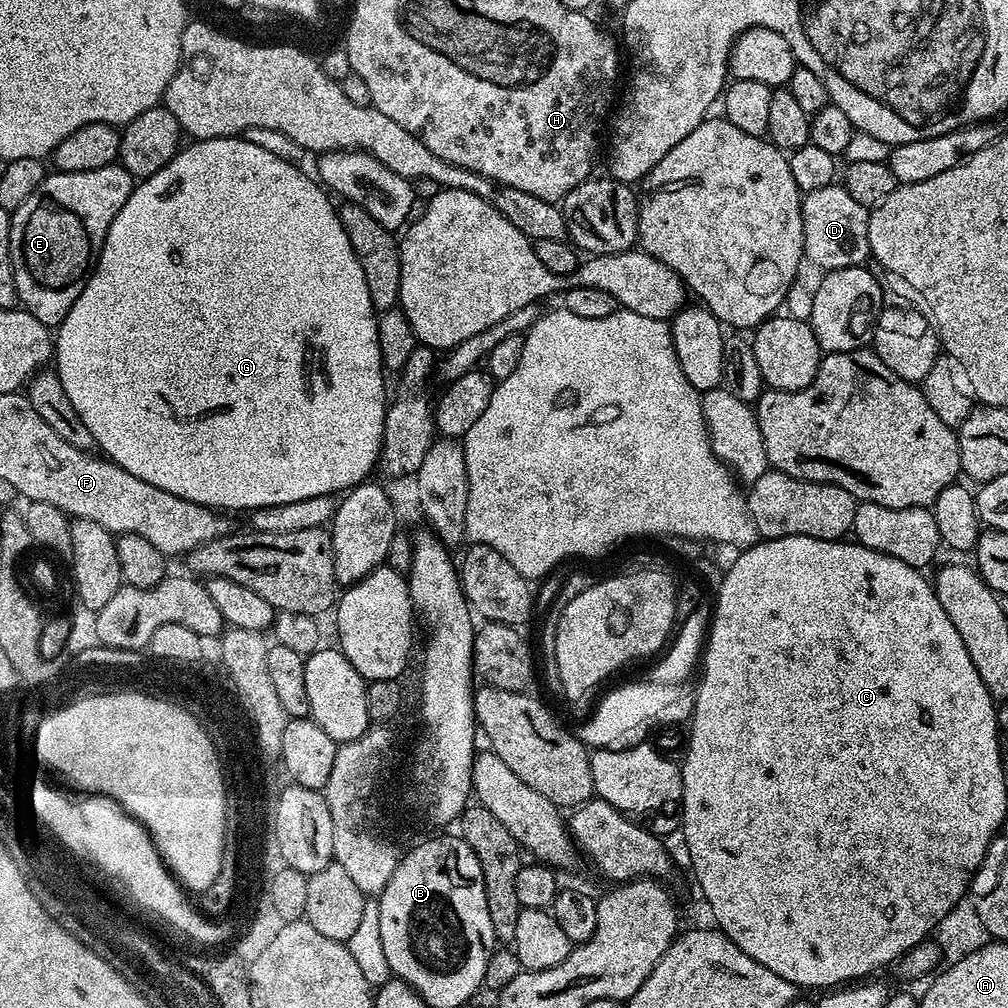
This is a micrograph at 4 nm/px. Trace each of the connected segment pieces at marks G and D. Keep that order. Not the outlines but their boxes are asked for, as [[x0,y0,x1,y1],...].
[[54,136,390,510],[802,182,869,270]]

